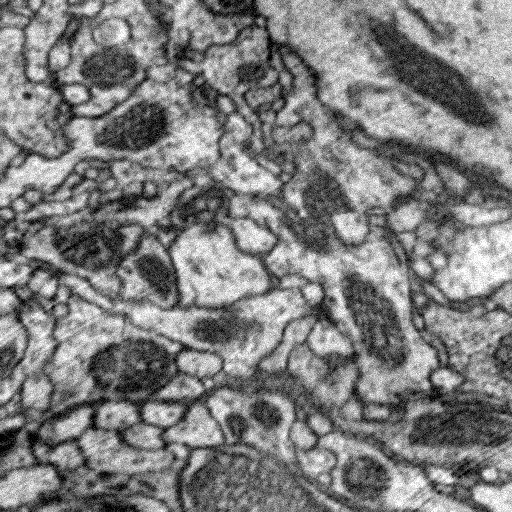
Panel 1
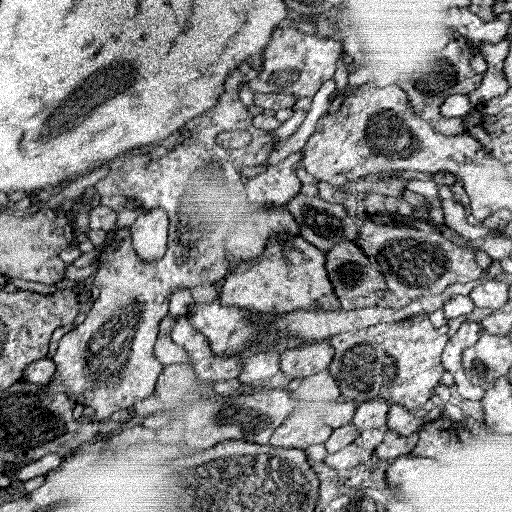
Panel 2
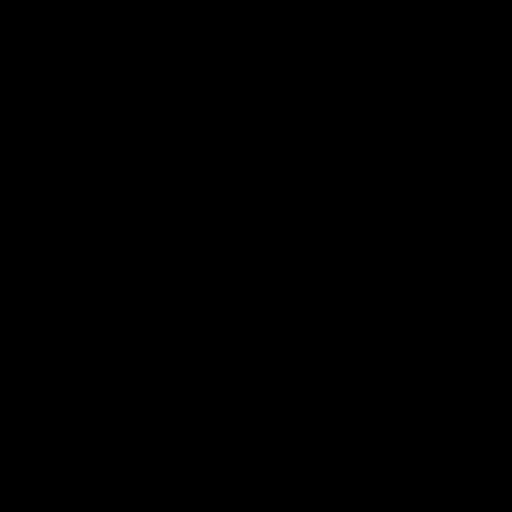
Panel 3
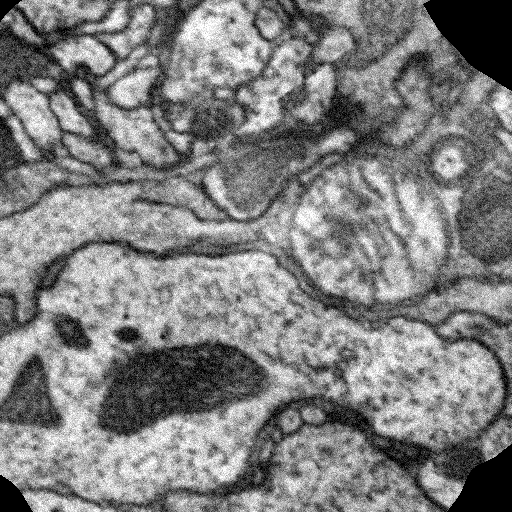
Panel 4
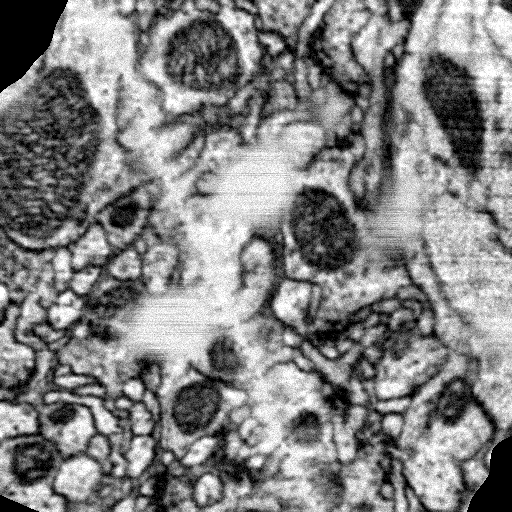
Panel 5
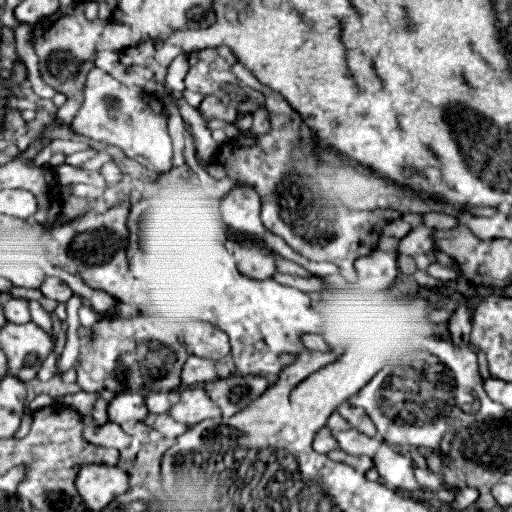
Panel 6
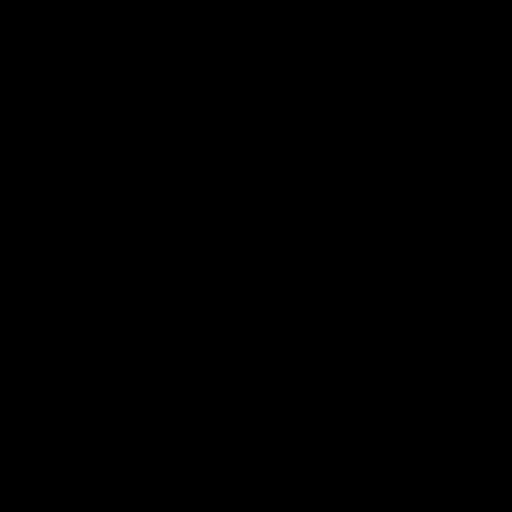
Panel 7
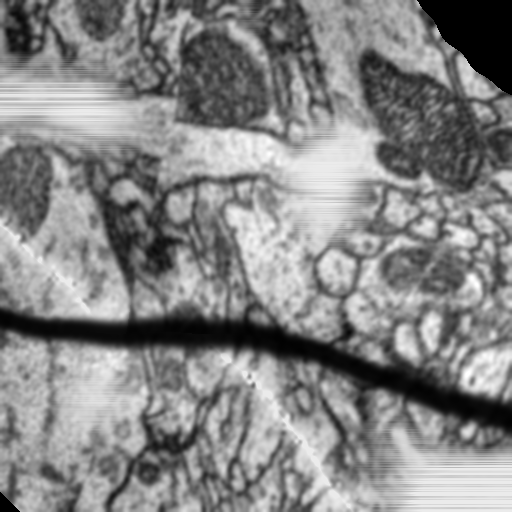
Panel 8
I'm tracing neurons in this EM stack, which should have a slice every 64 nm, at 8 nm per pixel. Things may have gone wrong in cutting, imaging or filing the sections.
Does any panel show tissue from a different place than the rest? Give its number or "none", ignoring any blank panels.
4

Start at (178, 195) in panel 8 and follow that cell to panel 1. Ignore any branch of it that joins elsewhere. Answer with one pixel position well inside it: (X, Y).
(350, 227)

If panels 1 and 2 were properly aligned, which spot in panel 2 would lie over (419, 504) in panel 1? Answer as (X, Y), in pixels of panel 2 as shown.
(50, 499)

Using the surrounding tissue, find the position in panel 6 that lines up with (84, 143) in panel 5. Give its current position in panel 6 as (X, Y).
(288, 457)

